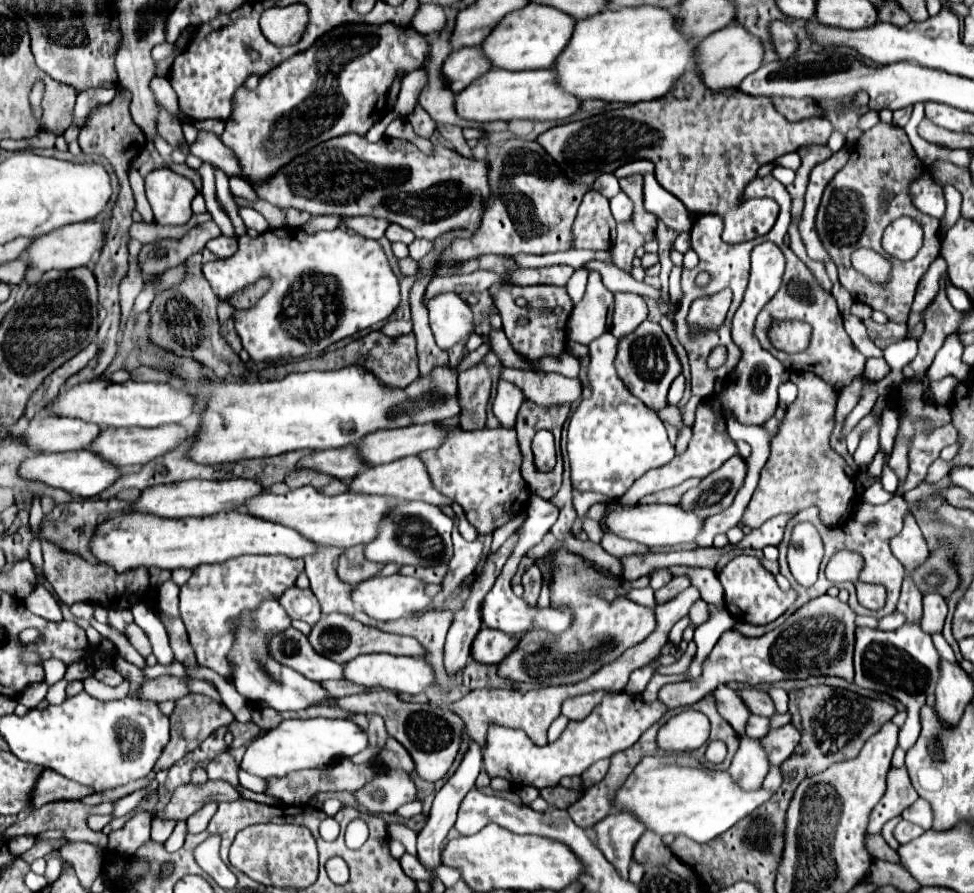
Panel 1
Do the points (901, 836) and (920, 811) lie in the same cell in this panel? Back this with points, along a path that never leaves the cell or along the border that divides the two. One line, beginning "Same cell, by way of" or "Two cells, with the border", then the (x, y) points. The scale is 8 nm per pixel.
Two cells, with the border (902, 819), (908, 820), (909, 822), (916, 824), (917, 826), (921, 826), (921, 828), (924, 828), (926, 831)

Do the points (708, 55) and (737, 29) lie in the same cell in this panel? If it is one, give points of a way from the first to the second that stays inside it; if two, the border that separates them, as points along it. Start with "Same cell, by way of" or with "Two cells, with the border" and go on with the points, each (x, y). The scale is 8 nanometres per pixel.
Same cell, by way of (723, 44)

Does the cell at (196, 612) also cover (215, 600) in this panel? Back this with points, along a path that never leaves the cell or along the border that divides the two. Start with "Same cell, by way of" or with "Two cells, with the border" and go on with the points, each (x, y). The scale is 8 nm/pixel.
Same cell, by way of (203, 601)

